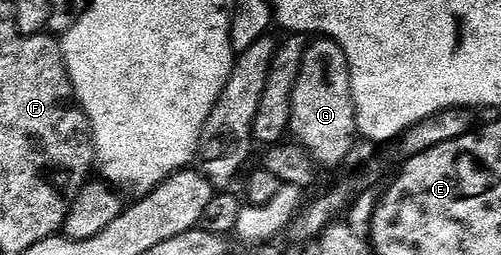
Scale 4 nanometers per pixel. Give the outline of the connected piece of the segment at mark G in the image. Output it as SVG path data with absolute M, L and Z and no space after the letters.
M324 36L310 41L305 48L305 55L299 68L299 78L295 80L295 92L291 96L291 120L289 129L296 145L306 151L318 167L337 166L353 150L353 141L358 141L357 117L353 107L353 93L351 92L351 76L347 56L337 42Z

